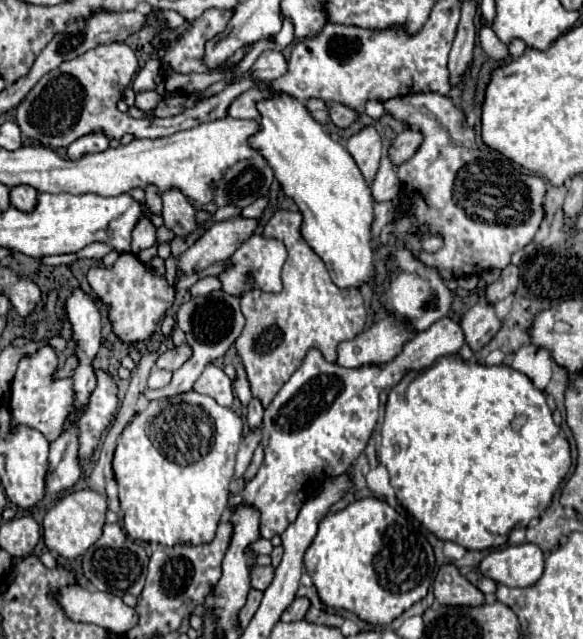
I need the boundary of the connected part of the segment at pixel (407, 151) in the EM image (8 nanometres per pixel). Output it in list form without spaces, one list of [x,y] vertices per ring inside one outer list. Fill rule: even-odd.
[[[405,129],[403,133],[399,133],[399,135],[393,139],[387,155],[391,155],[391,161],[393,161],[395,165],[401,165],[401,163],[405,163],[407,159],[413,157],[413,153],[417,151],[421,139],[423,139],[423,137],[421,137],[419,131]]]

